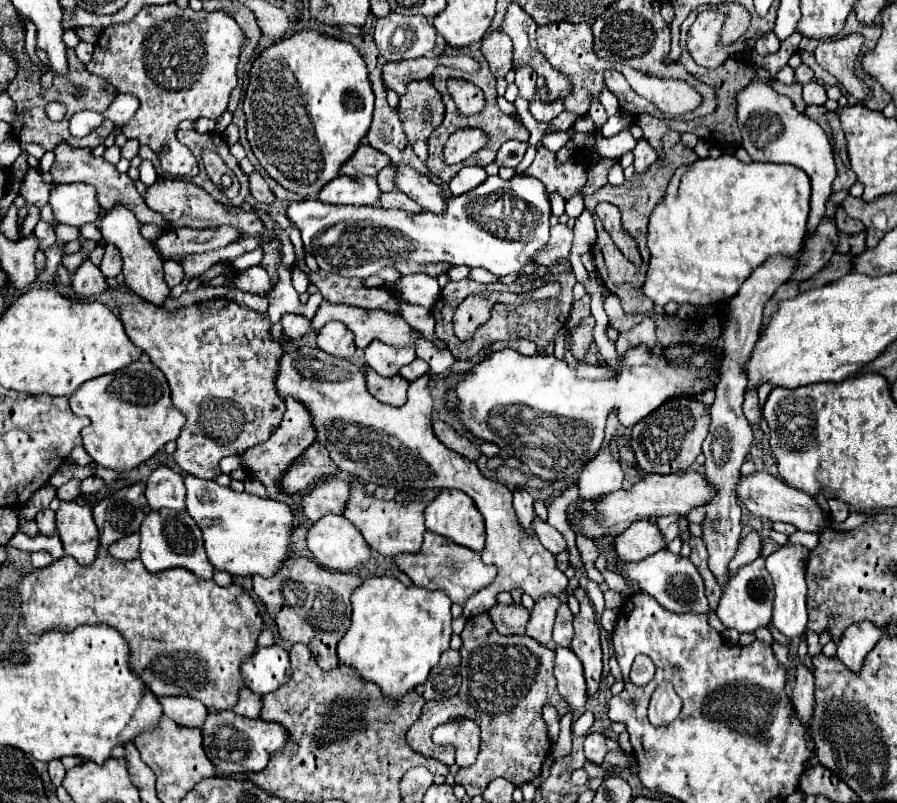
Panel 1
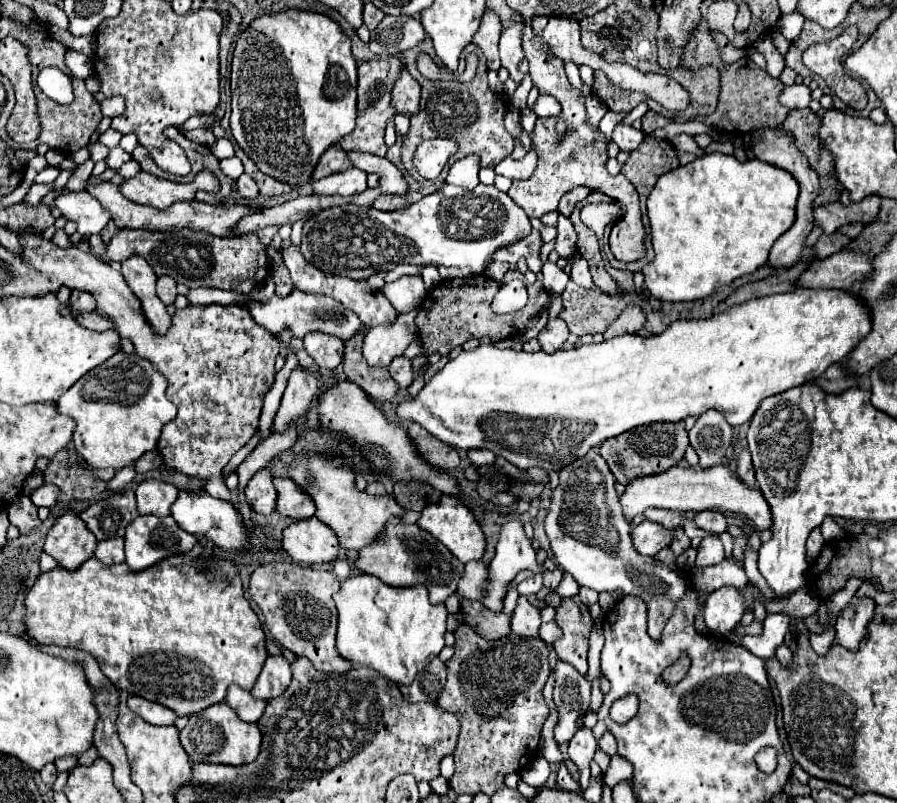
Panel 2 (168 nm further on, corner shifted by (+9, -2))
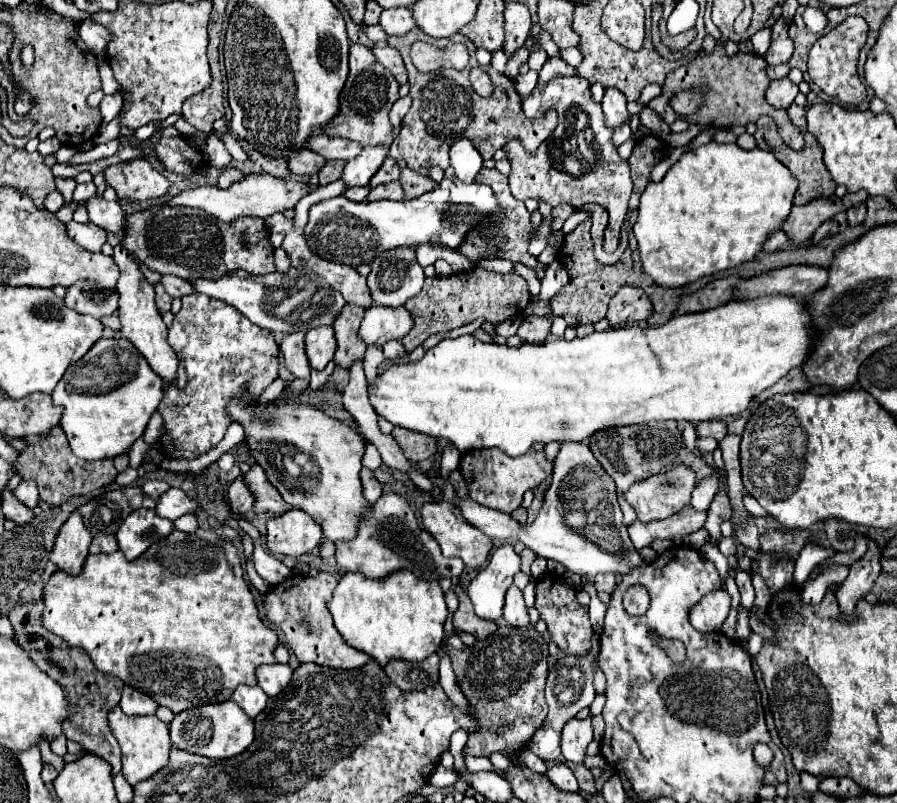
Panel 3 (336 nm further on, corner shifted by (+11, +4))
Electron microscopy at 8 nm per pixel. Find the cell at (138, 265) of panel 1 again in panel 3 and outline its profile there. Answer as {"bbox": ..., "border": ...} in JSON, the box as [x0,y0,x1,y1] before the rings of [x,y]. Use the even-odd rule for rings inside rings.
{"bbox":[112,246,178,386],"border":[[[114,246],[112,256],[114,256],[116,264],[120,266],[120,280],[116,284],[116,288],[120,292],[120,308],[118,308],[118,316],[122,322],[120,334],[138,348],[138,352],[146,358],[150,368],[156,370],[156,374],[160,374],[164,386],[170,386],[176,380],[178,358],[176,358],[176,352],[172,350],[172,346],[166,342],[168,328],[162,322],[162,314],[158,312],[158,308],[154,304],[154,286],[142,276],[142,272],[138,270],[136,262],[130,258],[130,254],[124,246]]]}

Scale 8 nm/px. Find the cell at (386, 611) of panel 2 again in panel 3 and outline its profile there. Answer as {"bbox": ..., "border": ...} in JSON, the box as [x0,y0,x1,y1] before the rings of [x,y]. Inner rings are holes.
{"bbox":[328,570,448,666],"border":[[[396,570],[384,578],[366,578],[362,572],[346,572],[334,594],[332,600],[328,602],[328,610],[334,618],[334,626],[338,628],[338,632],[344,636],[344,640],[368,654],[370,658],[378,660],[382,666],[390,660],[390,658],[402,658],[402,660],[424,660],[430,654],[434,654],[440,646],[440,640],[444,636],[444,622],[448,618],[448,610],[446,610],[446,602],[444,602],[444,592],[440,588],[440,584],[434,582],[426,582],[422,578],[416,578],[416,574],[412,570]]]}

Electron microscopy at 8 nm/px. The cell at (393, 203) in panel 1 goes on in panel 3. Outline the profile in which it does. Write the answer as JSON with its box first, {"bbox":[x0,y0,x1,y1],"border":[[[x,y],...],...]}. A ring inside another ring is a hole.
{"bbox":[368,182,404,200],"border":[[[400,182],[380,184],[370,190],[368,200],[404,200],[404,190],[402,190]]]}

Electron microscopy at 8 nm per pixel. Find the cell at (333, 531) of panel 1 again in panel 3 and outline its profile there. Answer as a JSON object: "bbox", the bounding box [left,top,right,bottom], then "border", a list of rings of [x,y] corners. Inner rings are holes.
{"bbox":[266,510,322,558],"border":[[[288,510],[266,522],[266,546],[276,556],[298,558],[312,552],[322,538],[322,528],[302,510]]]}

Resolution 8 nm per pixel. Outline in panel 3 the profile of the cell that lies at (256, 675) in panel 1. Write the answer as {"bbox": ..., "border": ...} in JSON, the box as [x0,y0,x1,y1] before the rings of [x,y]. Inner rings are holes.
{"bbox":[256,664,292,694],"border":[[[266,664],[256,670],[258,686],[268,694],[280,694],[292,680],[292,668],[288,664]]]}

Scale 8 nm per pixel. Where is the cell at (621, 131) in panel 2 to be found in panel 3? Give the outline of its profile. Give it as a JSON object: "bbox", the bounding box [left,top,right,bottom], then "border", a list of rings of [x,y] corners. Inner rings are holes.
{"bbox":[602,88,628,128],"border":[[[606,88],[602,98],[602,110],[606,116],[608,128],[618,128],[624,120],[628,120],[626,96],[618,88]]]}

